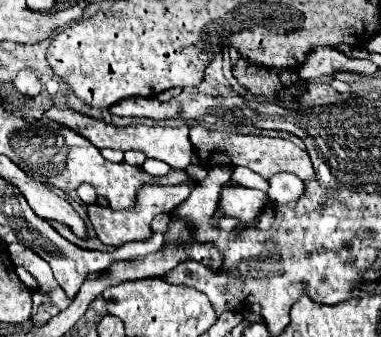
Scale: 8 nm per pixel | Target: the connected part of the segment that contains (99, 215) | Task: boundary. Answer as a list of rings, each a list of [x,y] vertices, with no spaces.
[[[195,183],[189,185],[177,185],[177,187],[159,187],[159,185],[147,185],[137,193],[137,205],[131,211],[111,211],[109,207],[99,207],[99,205],[91,205],[89,207],[89,219],[95,227],[97,237],[104,244],[114,247],[120,247],[127,241],[141,241],[147,239],[149,235],[153,235],[151,231],[151,221],[155,215],[163,213],[163,211],[171,211],[173,207],[177,207],[181,201],[185,201],[191,193],[191,189],[195,187]]]

